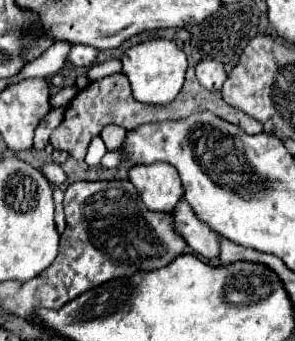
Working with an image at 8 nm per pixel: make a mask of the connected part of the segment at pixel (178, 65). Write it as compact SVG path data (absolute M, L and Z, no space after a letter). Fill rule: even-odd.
M161 38L129 48L121 58L121 62L123 62L123 72L131 82L135 100L145 104L169 104L179 94L189 66L185 52L177 48L173 40L161 40Z

